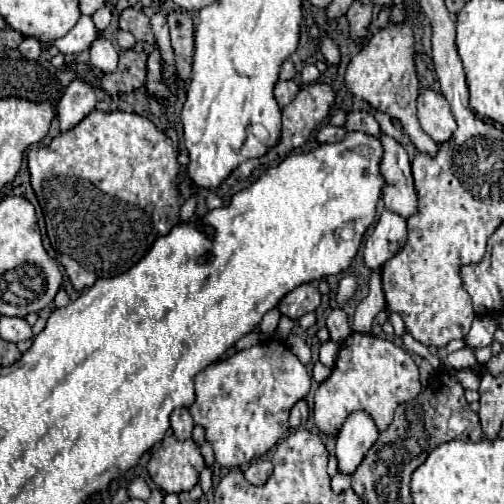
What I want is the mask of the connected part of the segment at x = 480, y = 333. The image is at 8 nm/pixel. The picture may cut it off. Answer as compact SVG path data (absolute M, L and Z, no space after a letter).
M475 317L469 333L463 337L465 345L471 347L471 349L477 349L477 347L487 347L491 345L493 341L493 333L497 329L497 323L493 317Z

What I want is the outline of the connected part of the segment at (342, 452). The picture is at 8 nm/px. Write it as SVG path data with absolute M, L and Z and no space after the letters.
M353 411L337 433L339 471L353 473L371 445L377 441L379 429L367 411Z

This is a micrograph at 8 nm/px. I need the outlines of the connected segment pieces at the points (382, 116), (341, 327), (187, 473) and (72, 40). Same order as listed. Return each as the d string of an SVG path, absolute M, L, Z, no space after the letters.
M373 108L371 113L379 123L381 131L384 131L383 133L395 138L402 145L411 144L407 134L404 134L399 128L394 127L392 118L389 115L376 108Z
M333 309L331 315L327 317L327 329L329 329L329 337L335 343L343 343L349 335L349 323L347 323L347 315L343 313L343 309Z
M169 429L155 449L149 465L153 483L165 493L191 491L199 483L199 475L205 469L205 461L199 445L193 439L179 441Z
M81 15L81 19L77 21L77 25L61 39L53 39L53 41L39 41L41 49L49 49L49 47L57 47L61 53L71 55L71 53L81 53L85 49L89 49L91 41L97 37L97 29L91 21L91 17Z

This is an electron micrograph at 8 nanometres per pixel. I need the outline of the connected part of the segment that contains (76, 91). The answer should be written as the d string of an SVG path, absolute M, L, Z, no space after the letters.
M75 79L69 87L65 87L57 113L61 131L65 133L73 129L85 115L89 115L95 109L95 103L97 103L97 93L89 83Z

